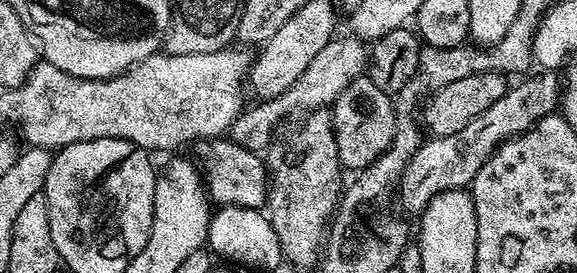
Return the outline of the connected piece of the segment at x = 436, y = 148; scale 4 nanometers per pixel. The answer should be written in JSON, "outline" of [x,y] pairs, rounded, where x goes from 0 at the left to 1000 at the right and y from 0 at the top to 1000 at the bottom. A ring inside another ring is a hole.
{"outline":[[[953,264],[932,271],[936,275],[922,286],[910,282],[908,300],[882,319],[879,344],[856,374],[849,399],[828,418],[828,429],[811,447],[792,487],[749,498],[730,524],[686,685],[686,722],[690,718],[700,773],[714,780],[716,791],[726,788],[757,707],[813,685],[828,623],[875,513],[927,465],[932,440],[955,421],[965,399],[971,374],[969,289],[962,289],[962,275]]]}

